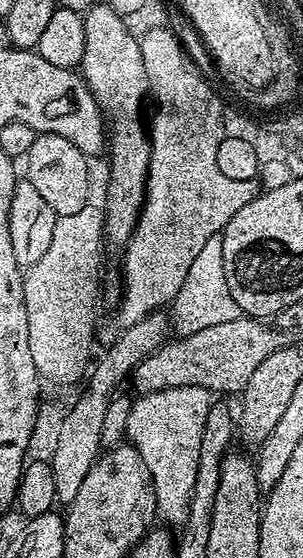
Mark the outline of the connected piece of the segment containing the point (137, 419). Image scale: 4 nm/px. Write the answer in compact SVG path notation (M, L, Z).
M183 385L138 396L130 407L125 436L128 444L136 447L149 472L149 484L153 486L157 500L157 517L170 521L165 522L170 526L180 526L187 519L189 499L195 485L195 471L199 465L199 443L203 443L203 423L207 423L210 404L211 394L208 389L200 389L198 385Z

